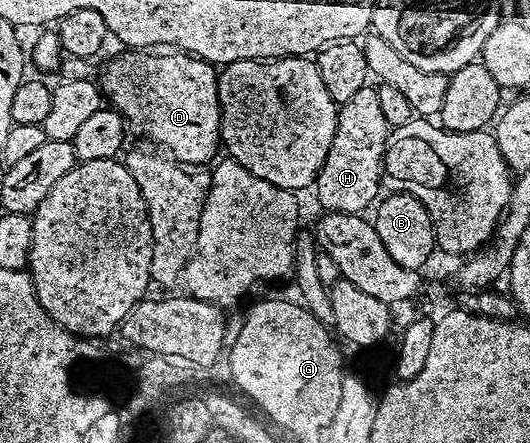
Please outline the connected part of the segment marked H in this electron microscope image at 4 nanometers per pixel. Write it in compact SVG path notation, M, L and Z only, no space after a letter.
M365 84L351 95L351 99L347 99L347 103L339 106L331 151L327 151L327 159L323 159L323 167L315 182L322 210L364 214L365 208L378 200L377 188L380 190L383 185L385 144L390 128L383 110L379 108L379 95L372 84Z

